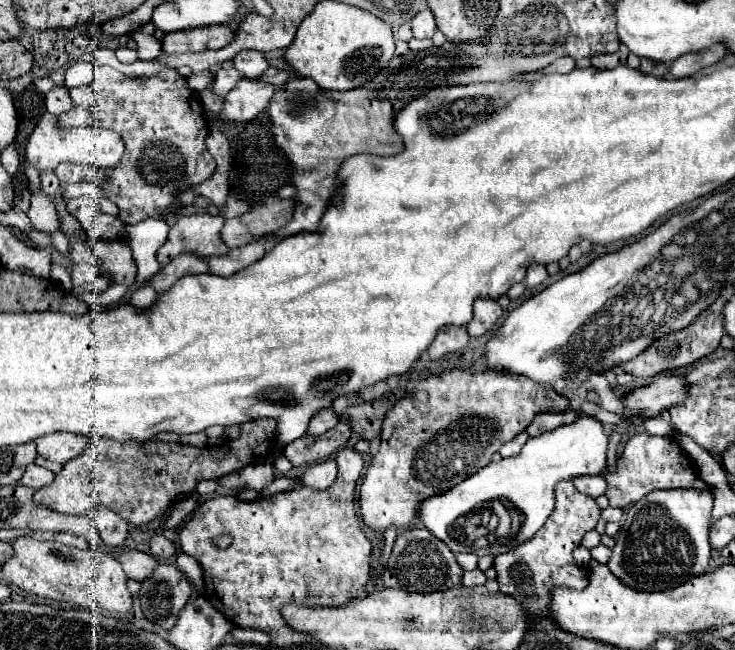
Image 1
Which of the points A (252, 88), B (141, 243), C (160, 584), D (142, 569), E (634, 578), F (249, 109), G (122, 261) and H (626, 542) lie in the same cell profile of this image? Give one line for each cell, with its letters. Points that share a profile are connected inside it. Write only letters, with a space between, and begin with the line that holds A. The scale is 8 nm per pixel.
A F
B
C
D
E H
G

